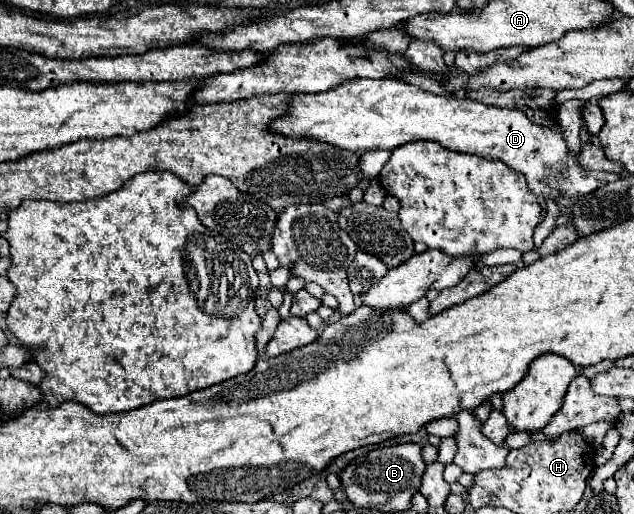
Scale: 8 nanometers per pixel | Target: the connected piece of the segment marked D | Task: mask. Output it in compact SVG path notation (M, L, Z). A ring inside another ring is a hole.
M348 79L340 83L336 89L328 89L324 93L296 93L294 99L288 105L288 111L282 117L276 117L270 121L268 129L272 133L278 133L282 137L292 137L292 139L314 139L320 143L328 143L334 147L340 147L350 153L364 155L366 151L376 151L376 149L394 149L402 143L410 143L416 139L432 139L438 141L440 145L452 149L452 151L464 151L464 153L474 153L490 159L500 159L506 165L510 165L514 171L520 171L526 175L526 181L530 189L536 195L544 197L558 197L558 191L568 195L568 193L590 193L598 185L612 183L618 179L614 173L602 173L602 171L586 171L582 169L576 161L568 163L568 149L562 139L560 127L540 127L534 125L524 113L516 109L498 109L490 107L484 103L476 103L470 99L446 99L438 97L434 93L428 93L424 89L418 89L414 85L408 85L398 79Z

